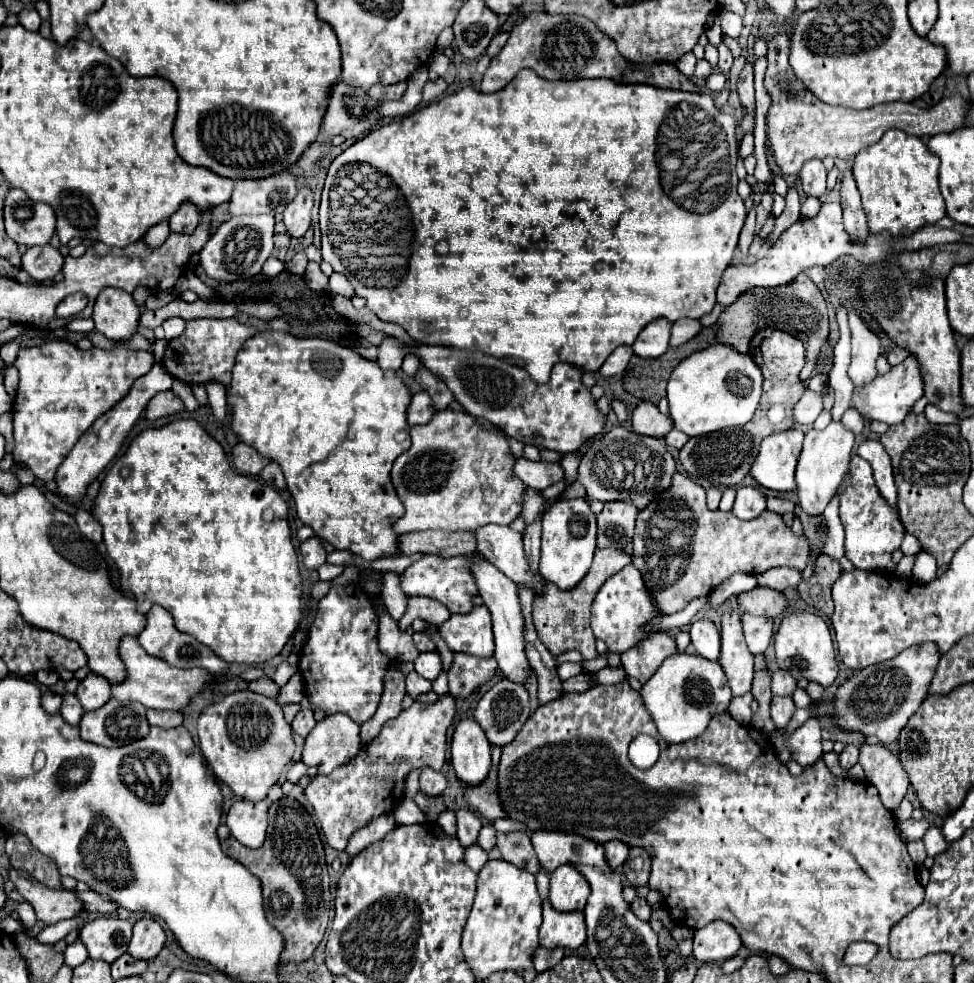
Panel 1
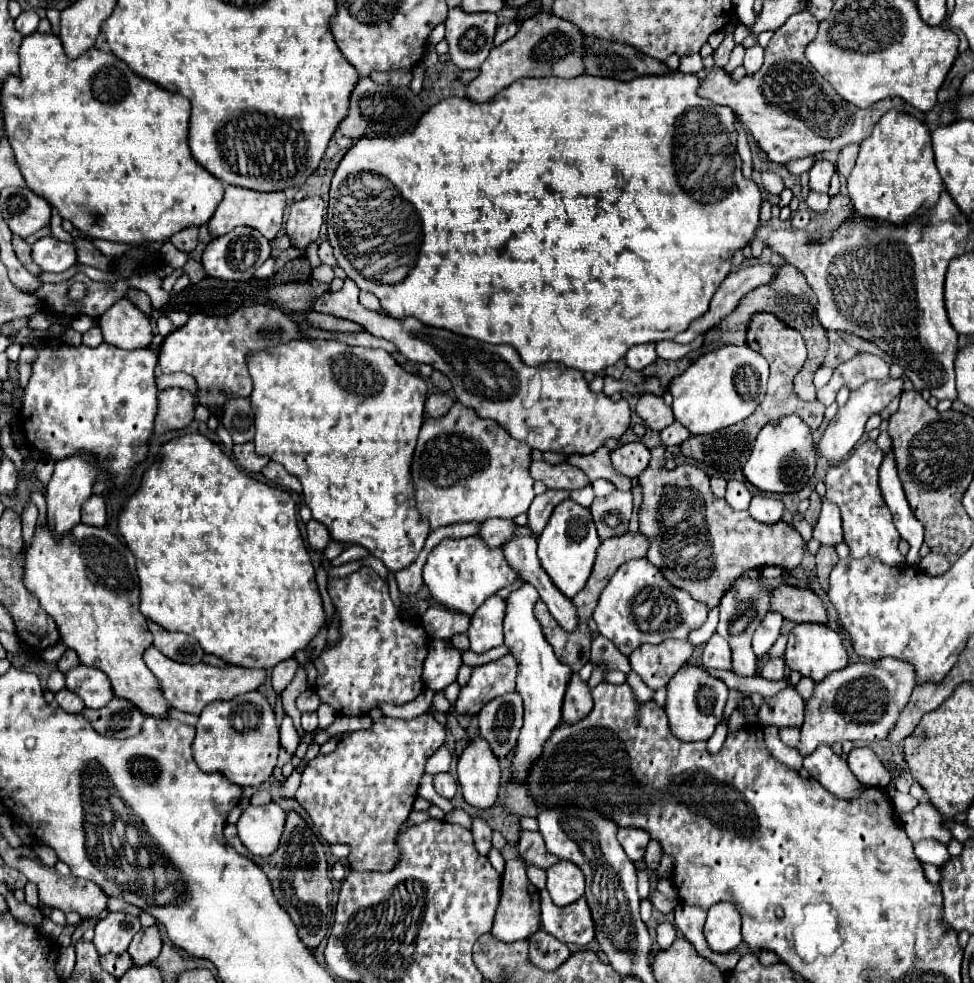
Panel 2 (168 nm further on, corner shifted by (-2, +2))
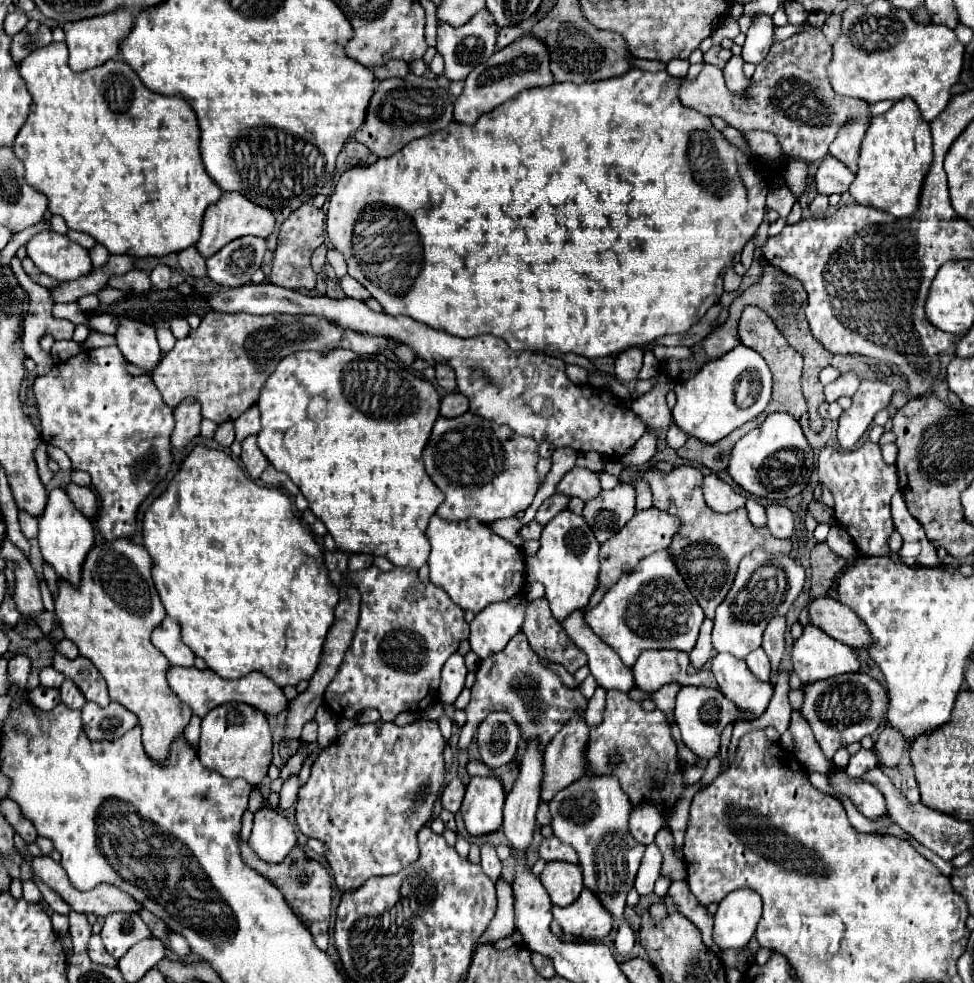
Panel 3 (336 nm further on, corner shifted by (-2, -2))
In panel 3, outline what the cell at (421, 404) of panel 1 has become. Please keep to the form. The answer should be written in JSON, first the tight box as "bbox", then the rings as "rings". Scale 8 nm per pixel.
{"bbox":[441,391,469,417],"rings":[[[459,391],[449,393],[441,401],[441,415],[443,417],[459,417],[467,411],[469,411],[469,399],[465,399],[465,395],[461,395]]]}

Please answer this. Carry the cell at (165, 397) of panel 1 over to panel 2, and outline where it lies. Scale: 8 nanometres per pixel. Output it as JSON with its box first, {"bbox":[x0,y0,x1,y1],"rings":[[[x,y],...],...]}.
{"bbox":[155,389,195,433],"rings":[[[185,389],[159,391],[159,409],[155,417],[155,433],[187,427],[193,421],[195,397]]]}

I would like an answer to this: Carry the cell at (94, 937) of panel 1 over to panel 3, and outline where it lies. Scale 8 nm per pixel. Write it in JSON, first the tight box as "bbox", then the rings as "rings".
{"bbox":[101,913,151,959],"rings":[[[137,913],[107,915],[101,929],[101,939],[105,943],[105,949],[115,959],[121,959],[135,943],[147,937],[151,937],[151,931]]]}

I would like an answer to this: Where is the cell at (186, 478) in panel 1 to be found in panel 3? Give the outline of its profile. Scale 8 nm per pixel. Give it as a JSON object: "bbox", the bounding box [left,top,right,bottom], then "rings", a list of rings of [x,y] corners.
{"bbox":[143,445,339,687],"rings":[[[199,445],[185,459],[183,467],[179,469],[179,473],[173,479],[173,483],[169,485],[169,489],[159,499],[155,499],[155,503],[147,509],[145,519],[143,519],[143,541],[145,541],[145,549],[149,551],[149,555],[153,557],[153,563],[155,563],[153,581],[159,591],[159,597],[165,605],[167,615],[181,623],[183,641],[195,651],[197,657],[201,657],[207,663],[207,667],[211,671],[215,671],[217,675],[221,675],[225,679],[239,679],[251,671],[261,671],[279,687],[285,687],[285,685],[295,687],[297,683],[309,681],[313,677],[313,673],[317,671],[321,657],[323,657],[325,637],[335,621],[333,611],[339,601],[339,591],[337,591],[337,585],[333,585],[333,581],[329,581],[329,571],[325,567],[323,551],[315,543],[311,531],[305,529],[303,523],[293,515],[291,501],[285,493],[281,493],[275,487],[265,487],[265,485],[249,479],[243,473],[243,469],[225,451],[207,449],[207,447]]]}

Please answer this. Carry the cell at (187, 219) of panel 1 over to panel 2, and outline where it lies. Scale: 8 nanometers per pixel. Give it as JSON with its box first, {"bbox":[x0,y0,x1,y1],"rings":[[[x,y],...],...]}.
{"bbox":[169,227,199,251],"rings":[[[185,227],[185,229],[177,231],[169,241],[181,251],[193,251],[197,245],[197,233],[199,233],[197,227]]]}

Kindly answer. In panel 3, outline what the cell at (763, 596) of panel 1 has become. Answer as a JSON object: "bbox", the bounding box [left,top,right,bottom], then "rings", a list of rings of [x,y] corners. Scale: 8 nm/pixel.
{"bbox":[809,597,873,649],"rings":[[[833,597],[815,599],[809,607],[809,615],[813,625],[853,649],[869,649],[873,645],[873,637],[857,613]]]}

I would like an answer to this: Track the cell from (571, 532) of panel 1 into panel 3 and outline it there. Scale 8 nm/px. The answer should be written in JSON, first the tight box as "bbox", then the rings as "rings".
{"bbox":[525,511,599,621],"rings":[[[561,511],[553,517],[541,535],[541,549],[537,555],[527,557],[525,581],[541,581],[547,589],[547,599],[557,621],[563,621],[573,611],[583,611],[599,583],[599,541],[595,539],[591,527],[581,515],[571,511]]]}

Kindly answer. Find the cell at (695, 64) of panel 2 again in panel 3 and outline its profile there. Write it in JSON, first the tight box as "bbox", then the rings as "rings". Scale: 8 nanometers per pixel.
{"bbox":[667,59,689,77],"rings":[[[673,59],[667,63],[667,73],[673,77],[687,75],[687,69],[689,69],[689,61],[685,61],[685,59]]]}

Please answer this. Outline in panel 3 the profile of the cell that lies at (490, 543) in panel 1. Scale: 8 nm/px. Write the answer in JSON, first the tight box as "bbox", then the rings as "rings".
{"bbox":[561,611,635,693],"rings":[[[581,611],[569,615],[569,619],[565,619],[561,625],[567,635],[577,643],[577,647],[587,653],[591,675],[595,677],[599,687],[617,689],[623,693],[635,689],[631,669],[621,663],[621,659],[609,645],[605,645],[597,635],[593,635],[593,631],[585,625]]]}

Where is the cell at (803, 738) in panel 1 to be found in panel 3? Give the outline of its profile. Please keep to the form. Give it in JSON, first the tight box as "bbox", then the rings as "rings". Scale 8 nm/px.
{"bbox":[829,769,889,821],"rings":[[[837,769],[835,773],[829,775],[829,781],[833,783],[833,787],[847,795],[849,799],[853,799],[853,803],[857,805],[857,809],[871,821],[877,821],[881,817],[885,817],[889,811],[887,811],[887,803],[885,803],[885,797],[883,793],[873,787],[871,783],[867,781],[861,781],[861,779],[851,779],[845,769]]]}

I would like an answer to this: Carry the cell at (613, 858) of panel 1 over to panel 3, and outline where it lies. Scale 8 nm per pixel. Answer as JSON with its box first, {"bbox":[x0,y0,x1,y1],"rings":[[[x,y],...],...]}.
{"bbox":[629,803,663,845],"rings":[[[643,803],[641,807],[633,809],[633,815],[629,819],[629,827],[631,827],[631,835],[649,845],[653,843],[657,831],[663,827],[663,815],[661,811],[657,811],[657,807],[653,807],[651,803]]]}

